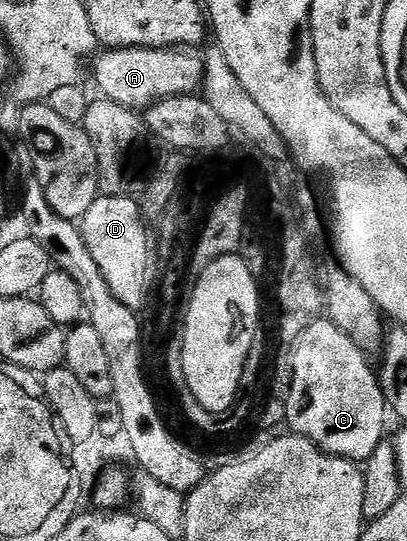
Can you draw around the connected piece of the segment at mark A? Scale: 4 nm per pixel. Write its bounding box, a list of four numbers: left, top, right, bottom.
[93,47,204,109]

